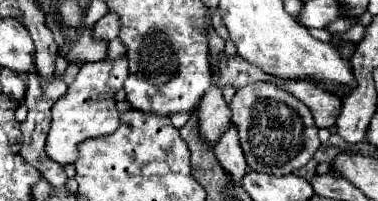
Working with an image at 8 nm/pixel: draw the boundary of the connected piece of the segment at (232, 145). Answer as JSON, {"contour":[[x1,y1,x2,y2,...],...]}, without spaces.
{"contour":[[231,122,229,128,223,132,223,136,217,140,215,144,215,154,221,162,221,166,225,166,225,170,229,170,237,180,243,180,243,174,247,172,247,162,239,144,239,136,237,136,237,128]]}

